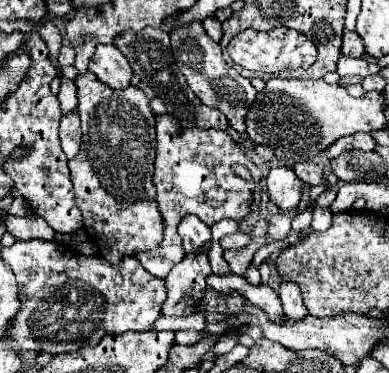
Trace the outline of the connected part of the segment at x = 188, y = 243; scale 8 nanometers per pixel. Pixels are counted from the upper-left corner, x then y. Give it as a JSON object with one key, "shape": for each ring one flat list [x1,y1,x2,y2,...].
{"shape":[[186,216,186,218,180,222,180,226,178,226,178,234,182,236,186,254,200,252,202,248,212,246,210,228,208,228,204,222,200,222,198,216]]}

